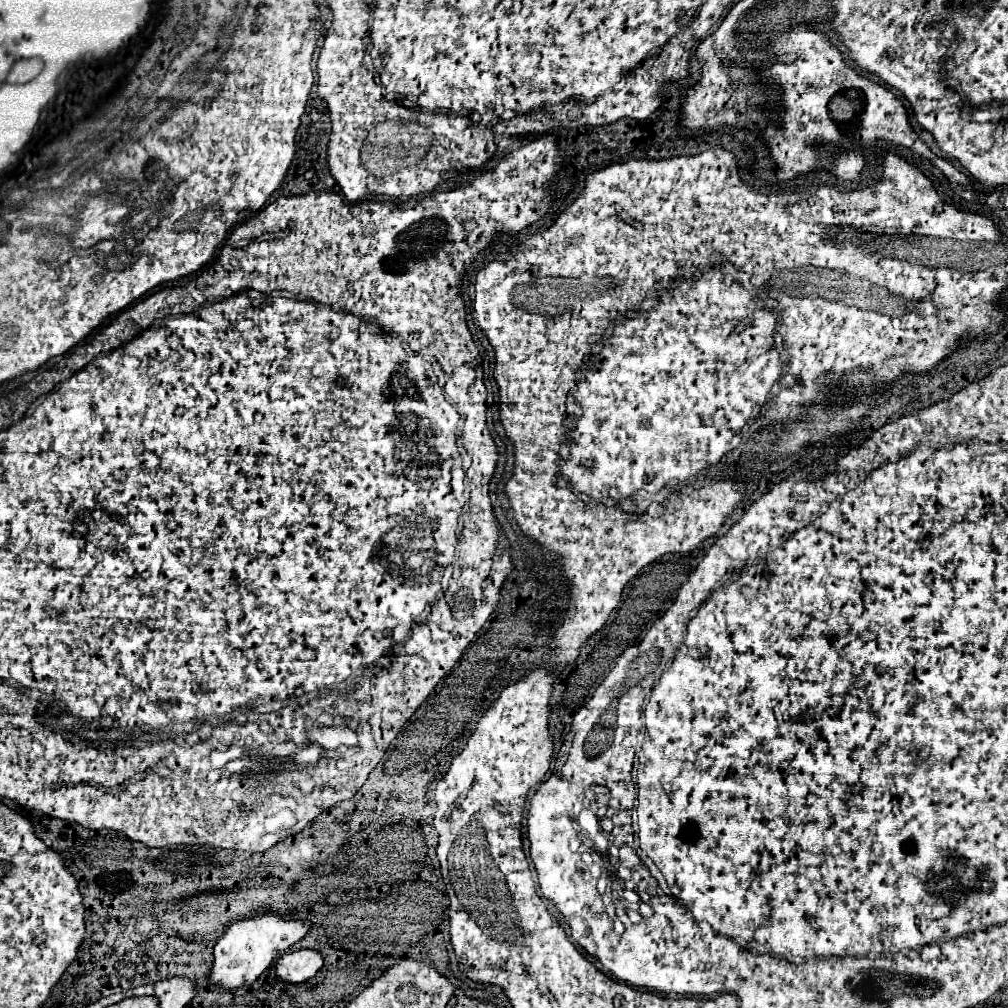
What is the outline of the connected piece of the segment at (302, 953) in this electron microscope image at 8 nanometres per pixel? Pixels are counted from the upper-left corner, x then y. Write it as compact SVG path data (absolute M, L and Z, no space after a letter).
M299 949L287 955L281 955L277 959L277 965L285 965L287 967L287 983L303 983L307 979L311 979L323 965L323 959L317 951L311 949Z

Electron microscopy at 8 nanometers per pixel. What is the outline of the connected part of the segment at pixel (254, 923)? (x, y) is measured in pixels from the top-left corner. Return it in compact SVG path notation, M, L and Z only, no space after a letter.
M275 913L233 923L227 929L227 933L215 943L215 951L213 951L215 959L207 973L207 981L225 991L251 985L263 971L269 969L269 965L273 963L279 951L285 951L287 947L291 947L293 943L297 943L301 937L307 935L309 923L311 921L283 919Z

